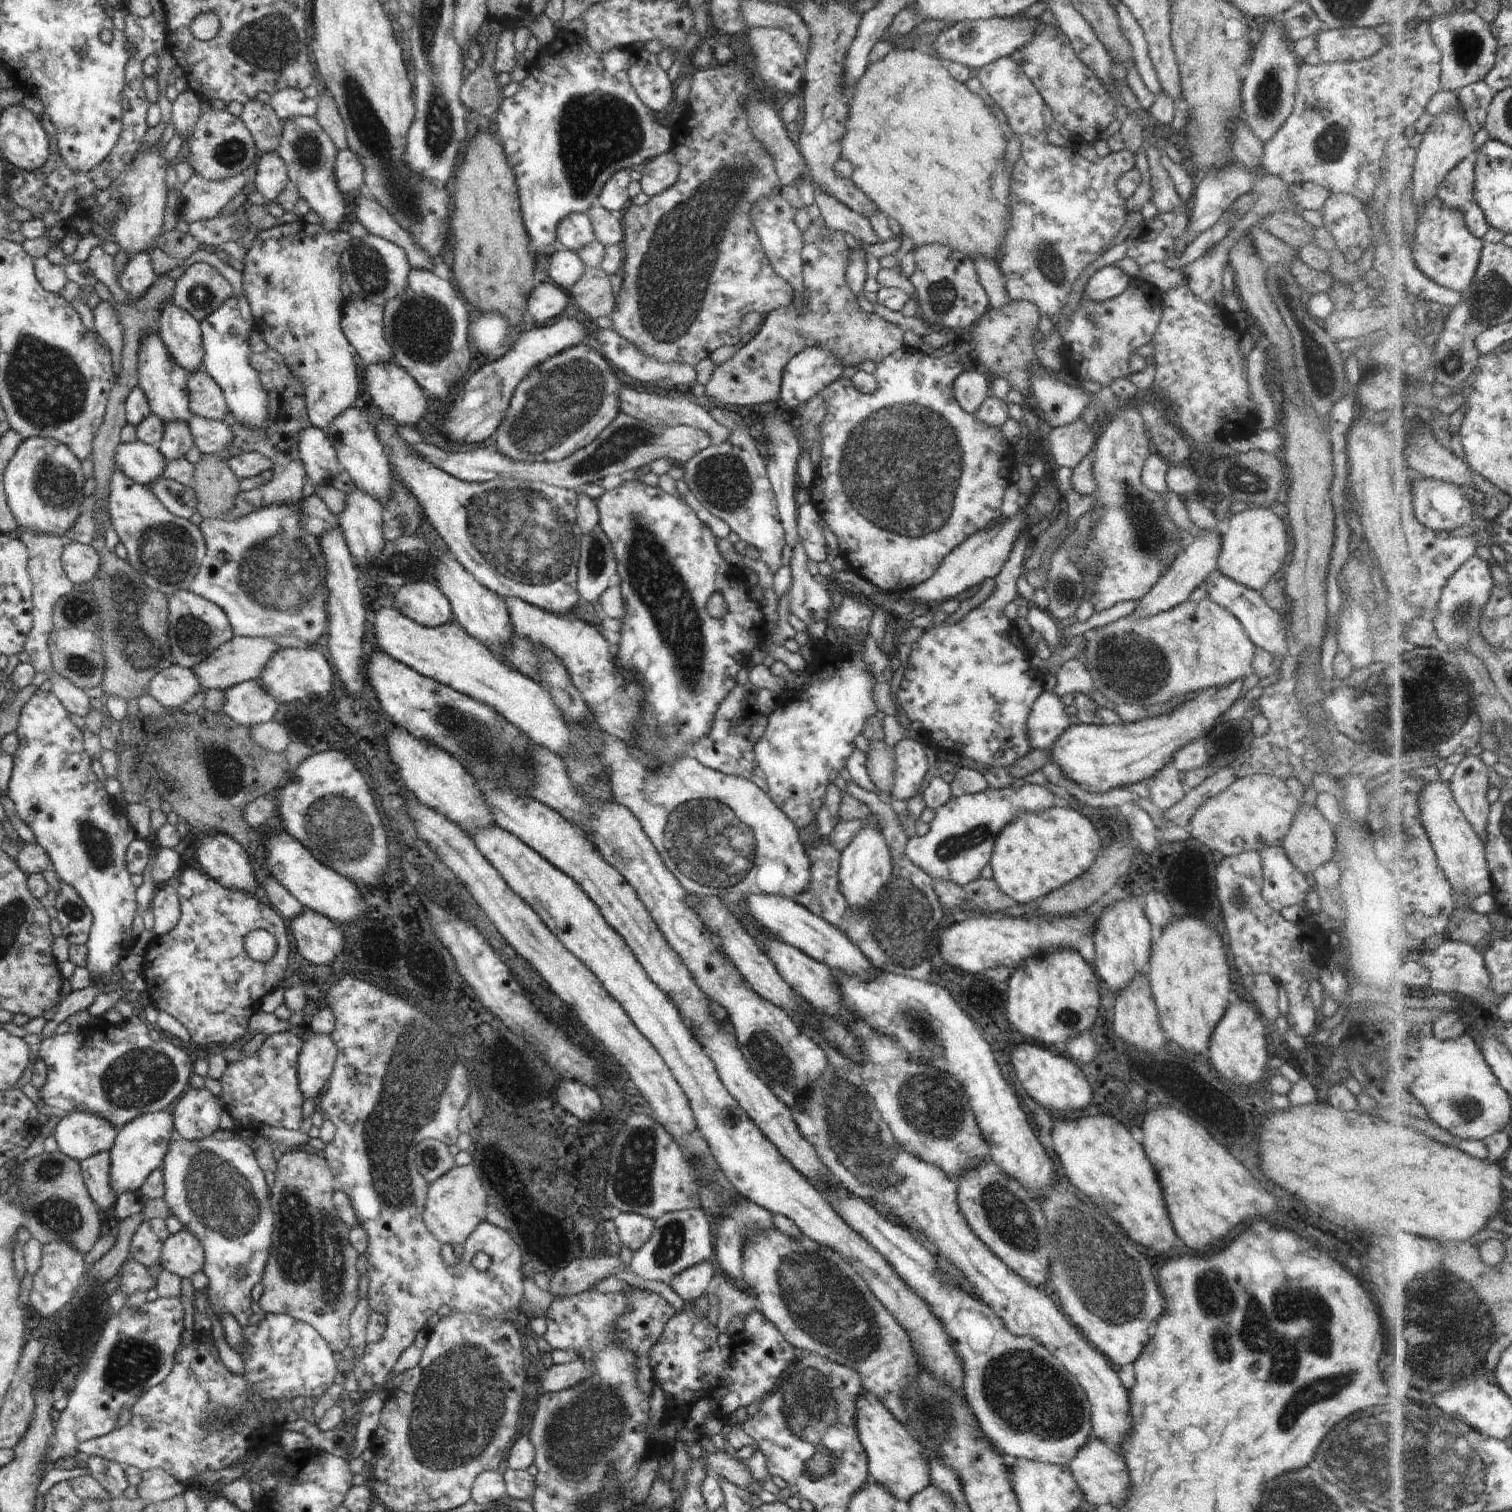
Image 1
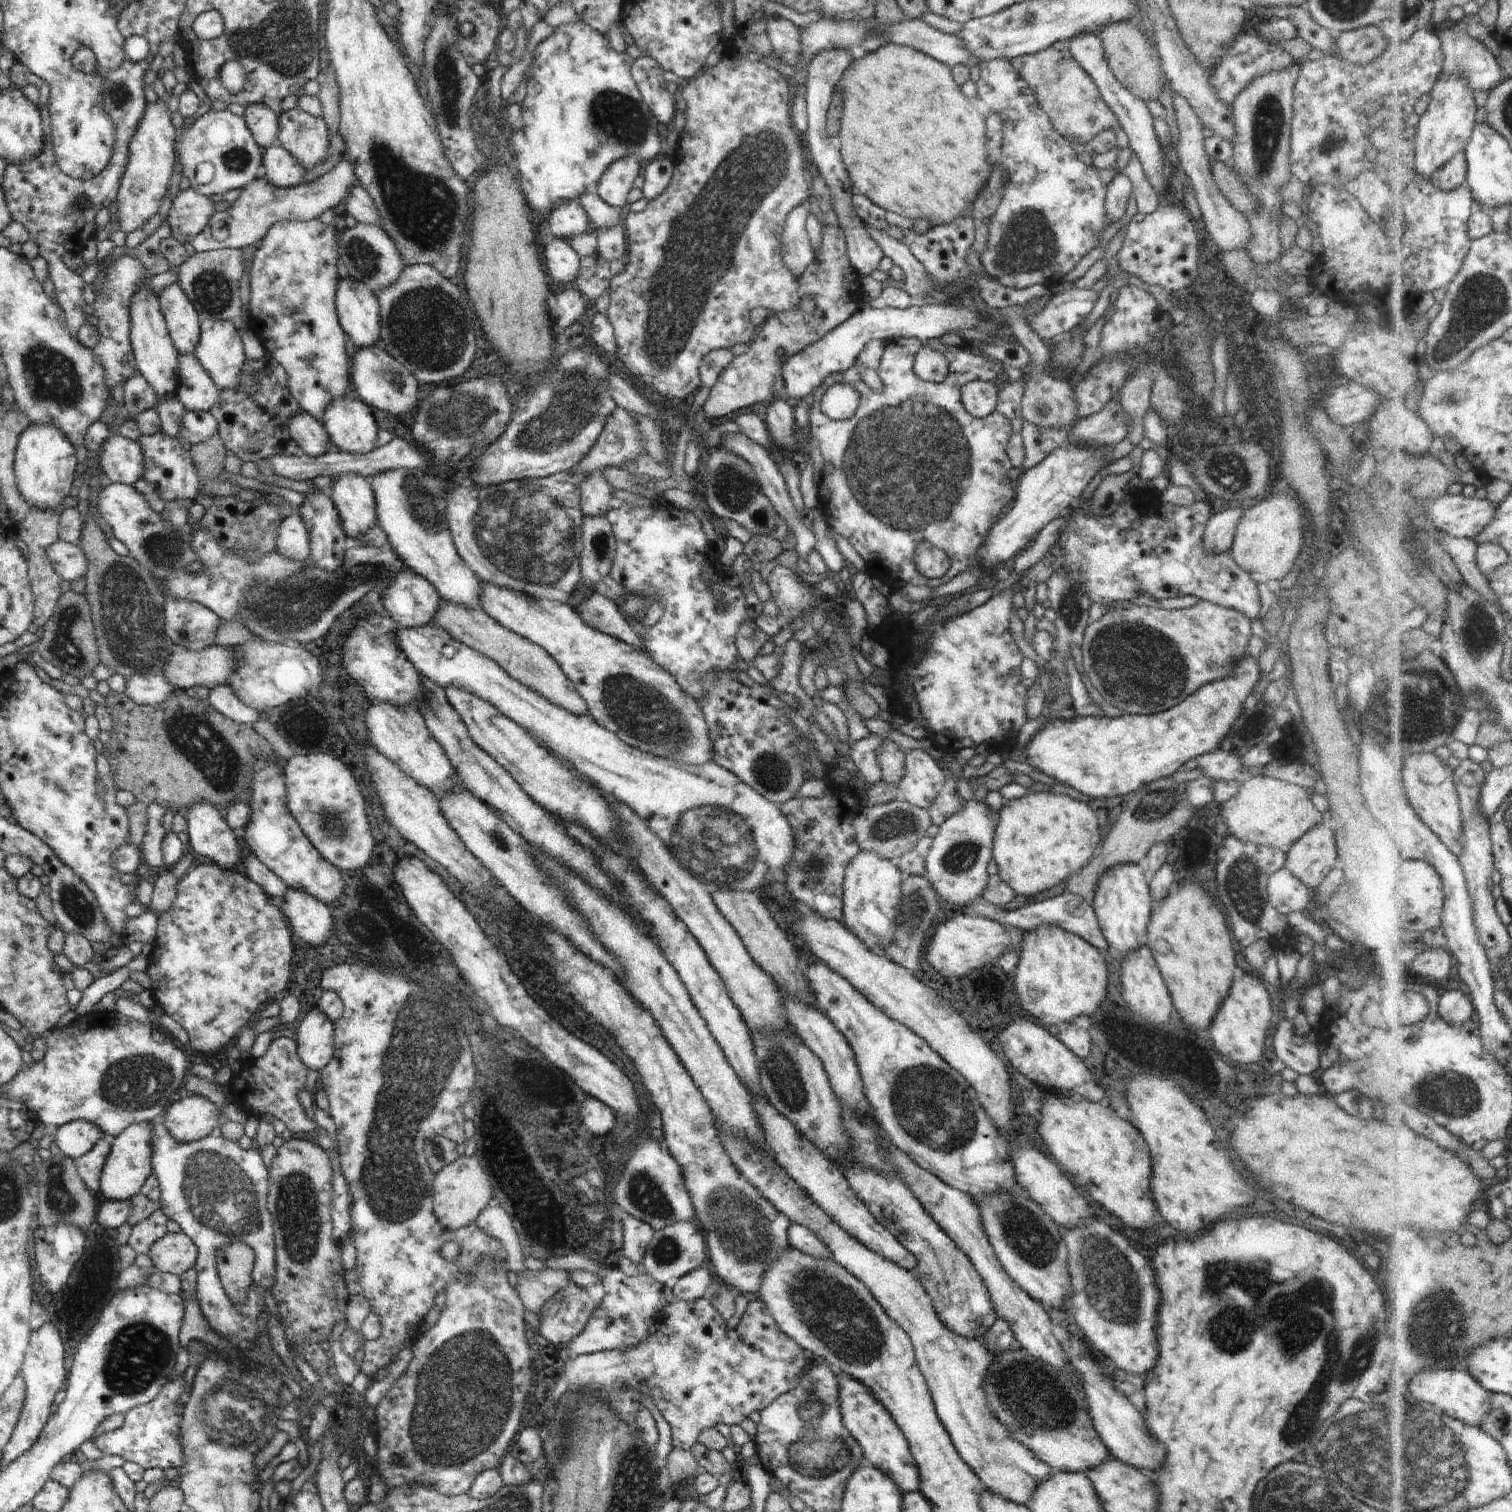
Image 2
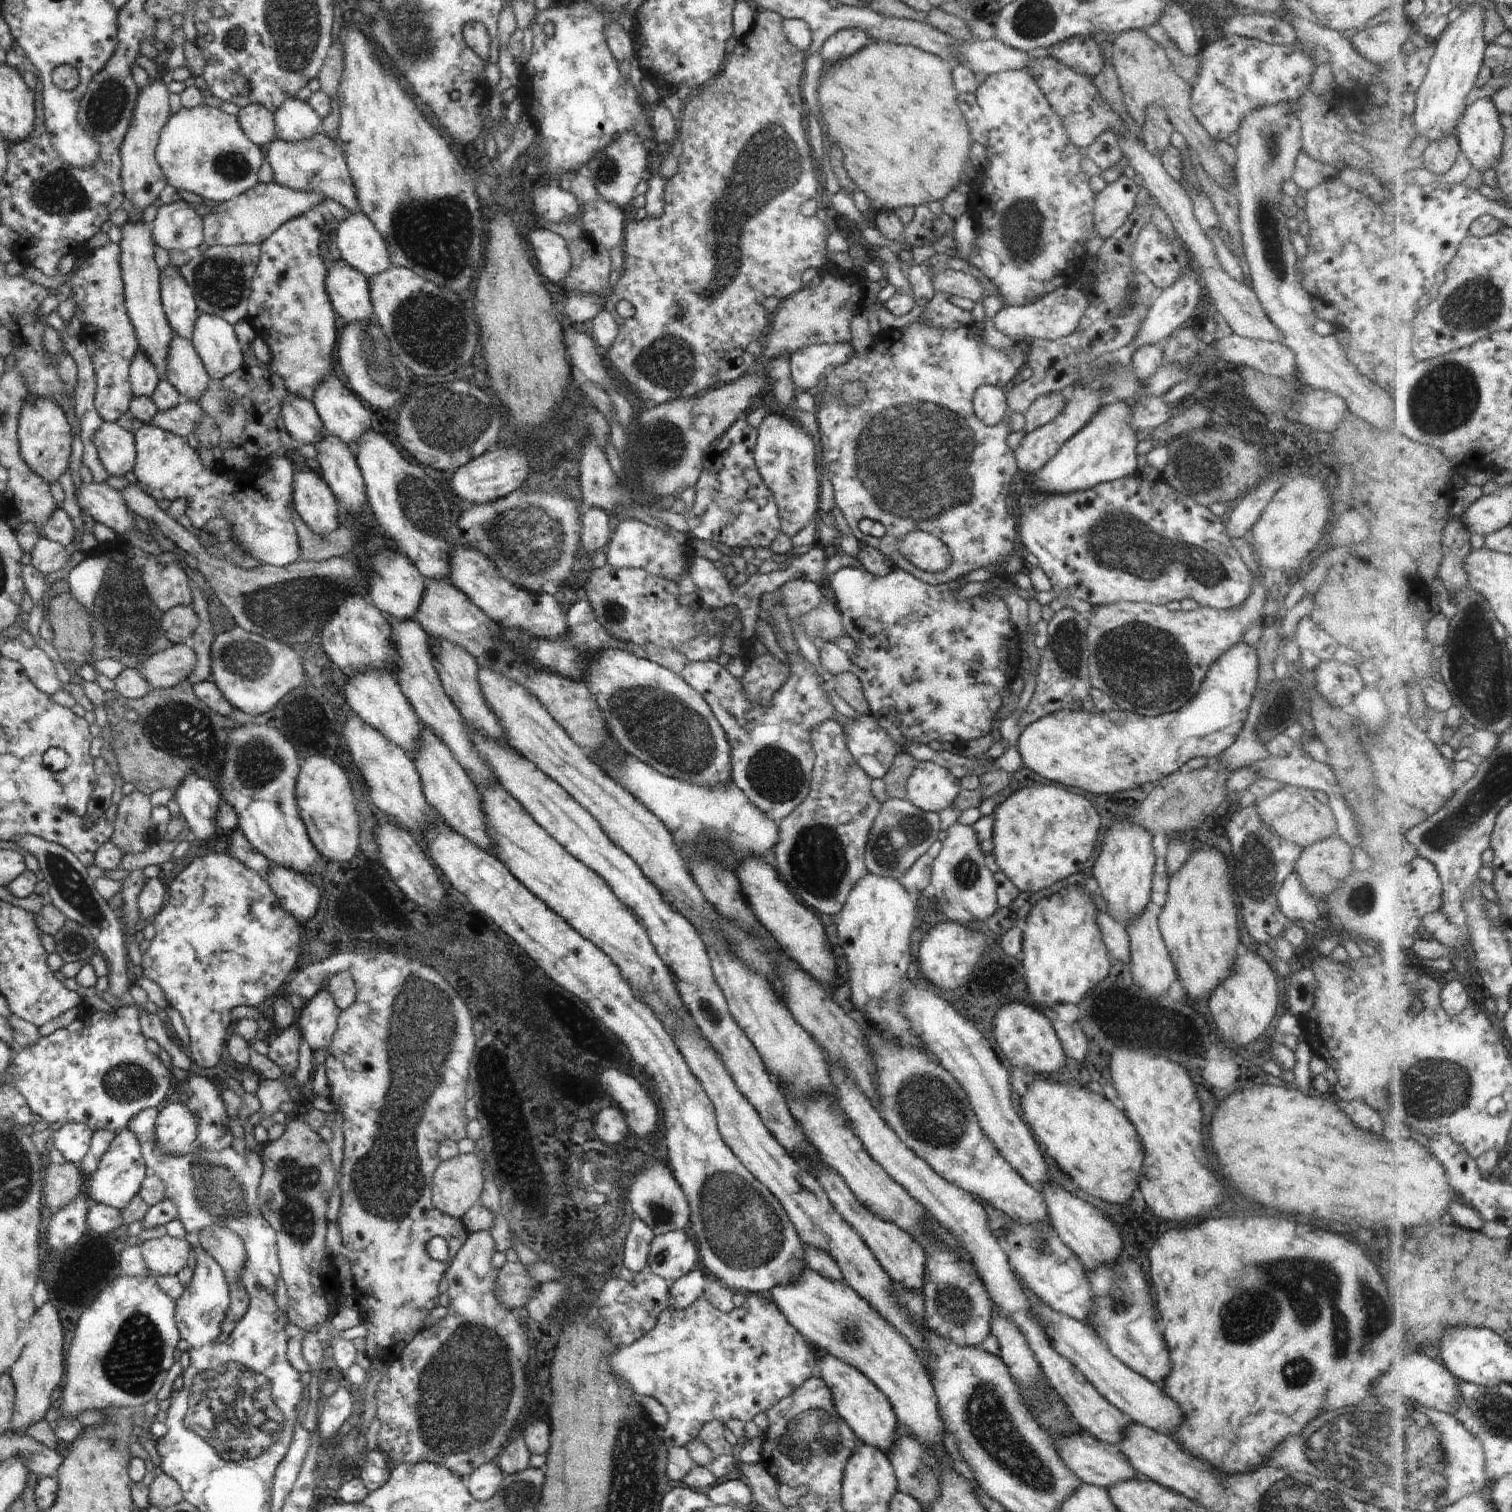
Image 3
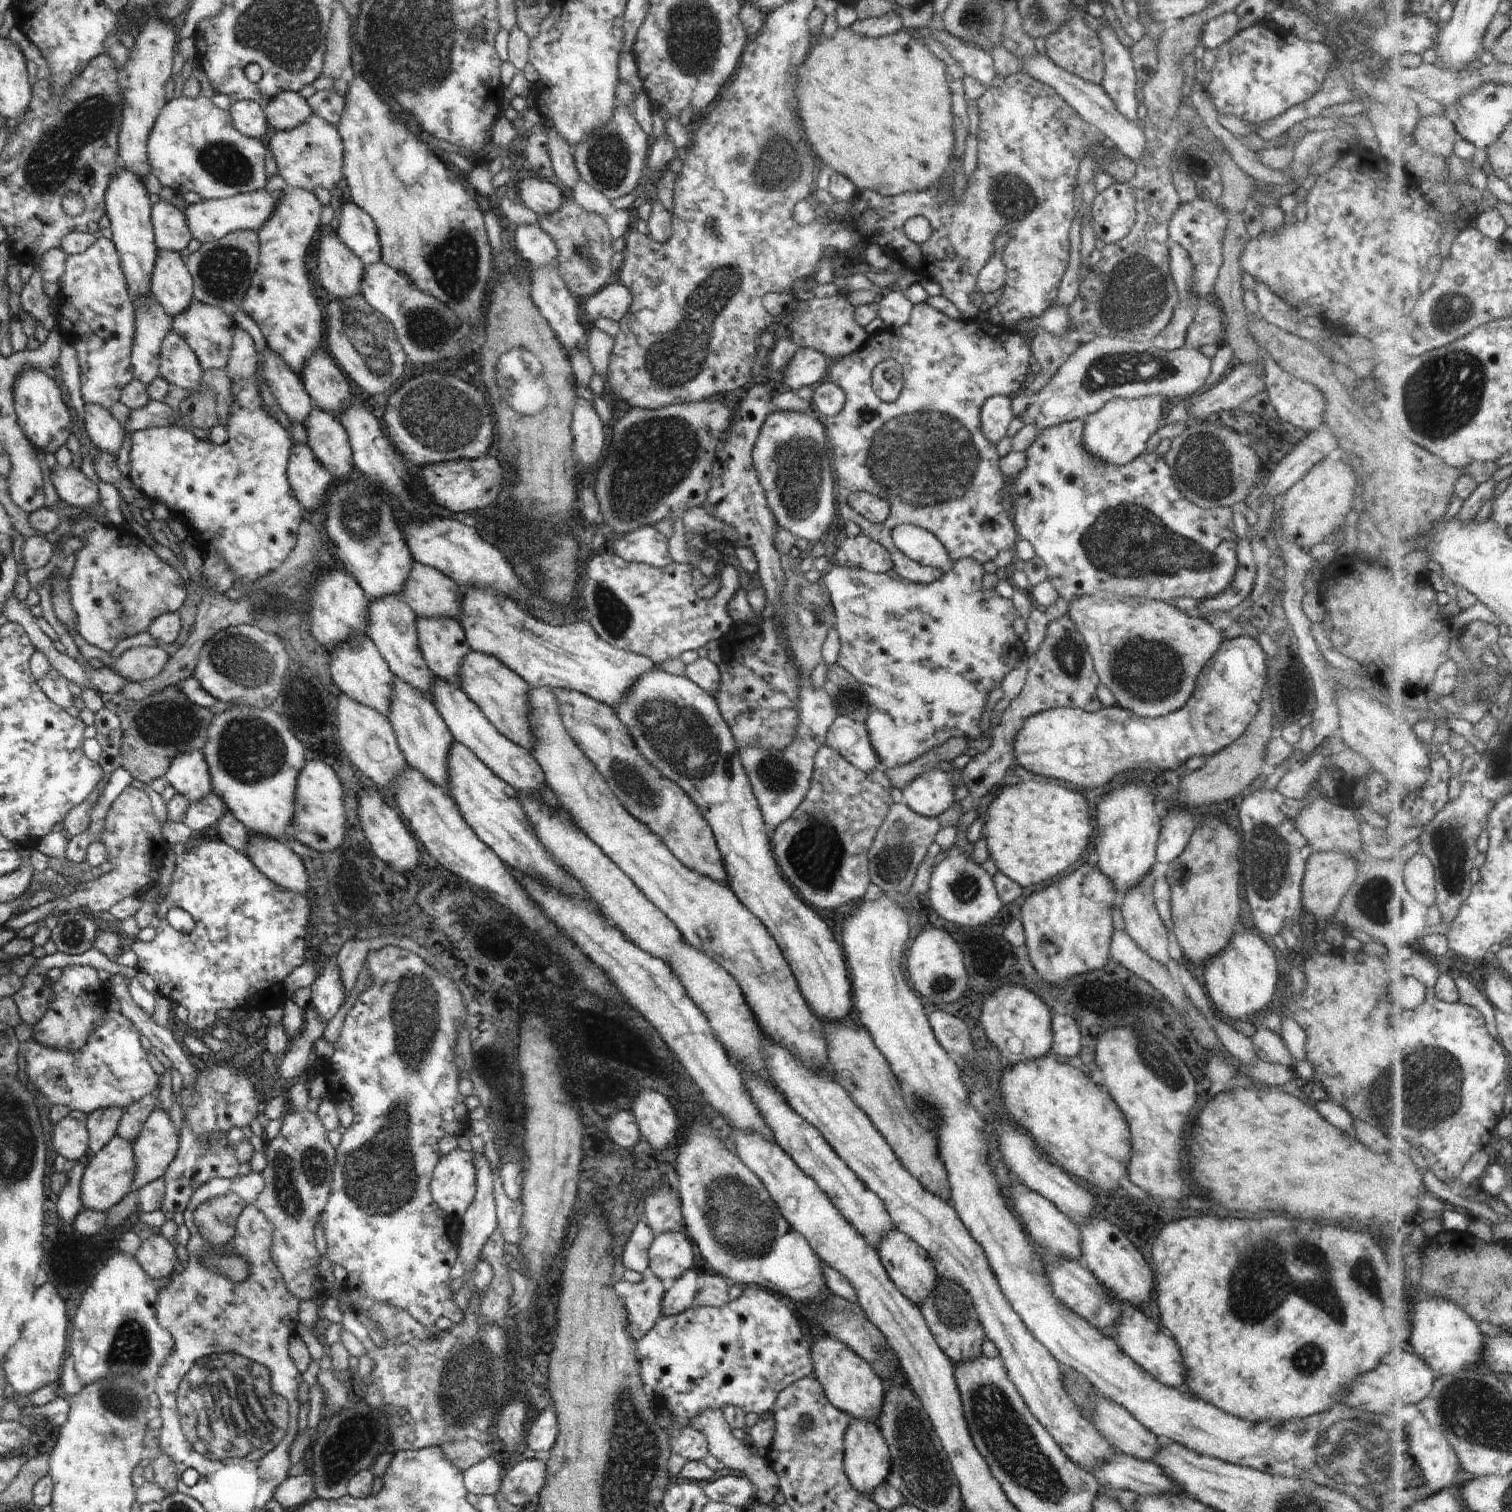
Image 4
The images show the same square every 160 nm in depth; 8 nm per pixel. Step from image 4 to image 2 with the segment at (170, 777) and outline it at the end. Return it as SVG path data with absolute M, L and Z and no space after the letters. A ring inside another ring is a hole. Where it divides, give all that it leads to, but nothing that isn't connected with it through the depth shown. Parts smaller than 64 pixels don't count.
M198 801L184 810L183 814L187 820L187 831L192 846L191 848L194 848L201 856L206 856L206 858L215 862L216 865L225 869L234 870L236 862L242 858L240 851L238 851L239 832L233 831L228 826L221 812L209 802Z

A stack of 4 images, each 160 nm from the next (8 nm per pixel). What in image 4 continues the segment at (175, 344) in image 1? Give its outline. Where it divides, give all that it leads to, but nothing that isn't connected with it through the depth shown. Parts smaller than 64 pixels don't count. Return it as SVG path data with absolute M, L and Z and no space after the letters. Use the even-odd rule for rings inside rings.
M162 252L156 256L150 274L150 292L170 318L182 314L193 299L193 279L179 252Z

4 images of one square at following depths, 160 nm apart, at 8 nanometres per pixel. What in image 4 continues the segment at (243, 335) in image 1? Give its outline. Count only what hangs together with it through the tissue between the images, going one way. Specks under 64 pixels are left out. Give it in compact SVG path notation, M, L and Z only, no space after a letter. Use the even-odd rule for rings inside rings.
M193 300L182 314L173 318L171 332L176 332L186 342L203 371L222 370L228 366L232 354L235 326L234 320L228 318L220 308Z

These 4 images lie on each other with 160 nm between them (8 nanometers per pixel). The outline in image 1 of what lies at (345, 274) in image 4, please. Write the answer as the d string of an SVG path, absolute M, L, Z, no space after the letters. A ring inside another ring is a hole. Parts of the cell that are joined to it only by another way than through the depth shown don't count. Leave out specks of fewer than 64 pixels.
M353 295L343 304L341 329L366 366L393 359L393 350L385 339L381 306Z

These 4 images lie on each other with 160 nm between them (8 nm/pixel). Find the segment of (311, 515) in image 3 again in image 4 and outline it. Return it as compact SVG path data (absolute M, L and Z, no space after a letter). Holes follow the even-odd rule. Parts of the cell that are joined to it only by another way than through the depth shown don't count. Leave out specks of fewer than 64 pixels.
M306 444L292 446L286 475L294 498L304 511L323 510L328 486L334 483L330 472L318 462Z

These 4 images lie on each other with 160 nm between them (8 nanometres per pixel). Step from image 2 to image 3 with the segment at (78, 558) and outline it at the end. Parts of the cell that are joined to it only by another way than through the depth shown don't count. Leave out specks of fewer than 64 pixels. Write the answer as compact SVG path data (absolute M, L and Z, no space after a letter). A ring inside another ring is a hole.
M40 536L35 547L30 552L30 565L49 575L63 569L72 555L71 549L68 546L63 546L52 542L48 538Z

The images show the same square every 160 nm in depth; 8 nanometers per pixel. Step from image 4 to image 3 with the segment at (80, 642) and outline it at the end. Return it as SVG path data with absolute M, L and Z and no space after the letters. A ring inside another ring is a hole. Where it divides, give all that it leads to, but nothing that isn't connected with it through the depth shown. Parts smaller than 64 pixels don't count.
M176 643L138 663L135 670L153 689L174 688L188 681L198 661L190 643Z

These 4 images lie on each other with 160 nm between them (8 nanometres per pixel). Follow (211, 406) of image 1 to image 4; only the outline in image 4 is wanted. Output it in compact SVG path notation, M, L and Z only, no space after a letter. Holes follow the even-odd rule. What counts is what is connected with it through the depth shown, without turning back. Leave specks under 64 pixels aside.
M168 332L162 338L159 368L160 377L187 390L198 388L204 375L194 352L176 332Z

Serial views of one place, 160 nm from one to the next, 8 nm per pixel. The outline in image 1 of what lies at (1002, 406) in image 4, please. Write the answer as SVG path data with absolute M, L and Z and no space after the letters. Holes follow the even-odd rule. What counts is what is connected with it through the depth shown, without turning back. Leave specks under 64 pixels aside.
M979 371L964 372L953 382L955 399L967 412L975 413L987 396L992 394L989 382L984 374Z

